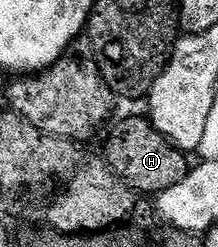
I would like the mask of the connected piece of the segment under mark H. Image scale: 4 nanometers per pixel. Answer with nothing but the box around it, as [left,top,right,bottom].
[104,116,191,194]

